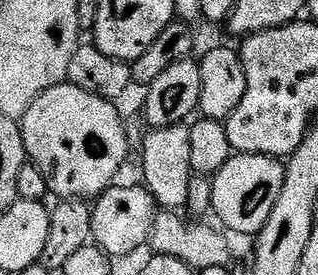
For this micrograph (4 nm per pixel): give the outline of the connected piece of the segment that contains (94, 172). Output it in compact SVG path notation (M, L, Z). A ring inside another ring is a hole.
M66 81L44 91L27 109L27 113L21 116L19 126L28 162L36 165L39 173L43 173L50 196L58 195L56 198L61 201L93 201L114 186L113 177L120 173L125 158L131 153L125 132L126 120L122 112L117 112L117 106L116 102L95 93L87 93Z

